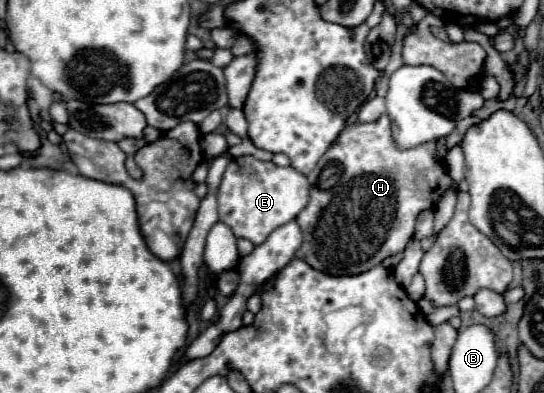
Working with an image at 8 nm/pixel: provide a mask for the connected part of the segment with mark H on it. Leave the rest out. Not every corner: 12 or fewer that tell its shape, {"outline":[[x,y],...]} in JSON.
{"outline":[[347,124],[307,176],[295,258],[355,276],[453,184],[435,142]]}

